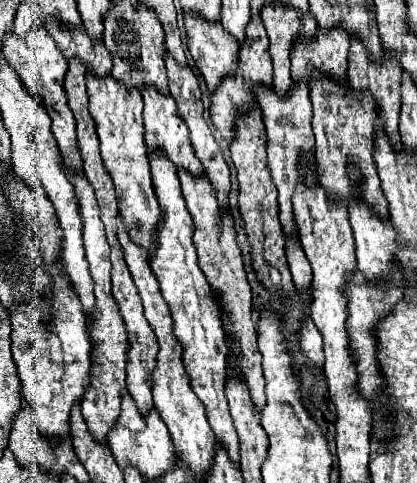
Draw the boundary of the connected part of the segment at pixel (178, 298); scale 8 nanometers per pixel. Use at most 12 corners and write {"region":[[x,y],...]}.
{"region":[[152,155],[160,283],[216,443],[238,463],[220,307],[176,167]]}

